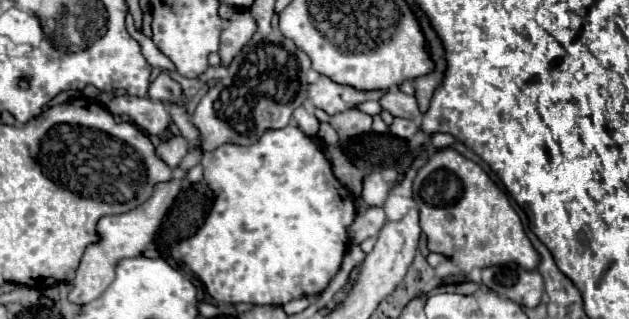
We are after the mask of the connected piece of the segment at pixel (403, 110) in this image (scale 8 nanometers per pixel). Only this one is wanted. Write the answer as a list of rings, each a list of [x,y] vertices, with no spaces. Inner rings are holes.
[[[390,88],[388,92],[384,92],[378,102],[380,102],[382,110],[388,110],[392,116],[400,116],[400,118],[408,118],[408,120],[420,120],[420,116],[422,116],[414,96],[408,96],[404,92],[400,92],[398,88]]]

